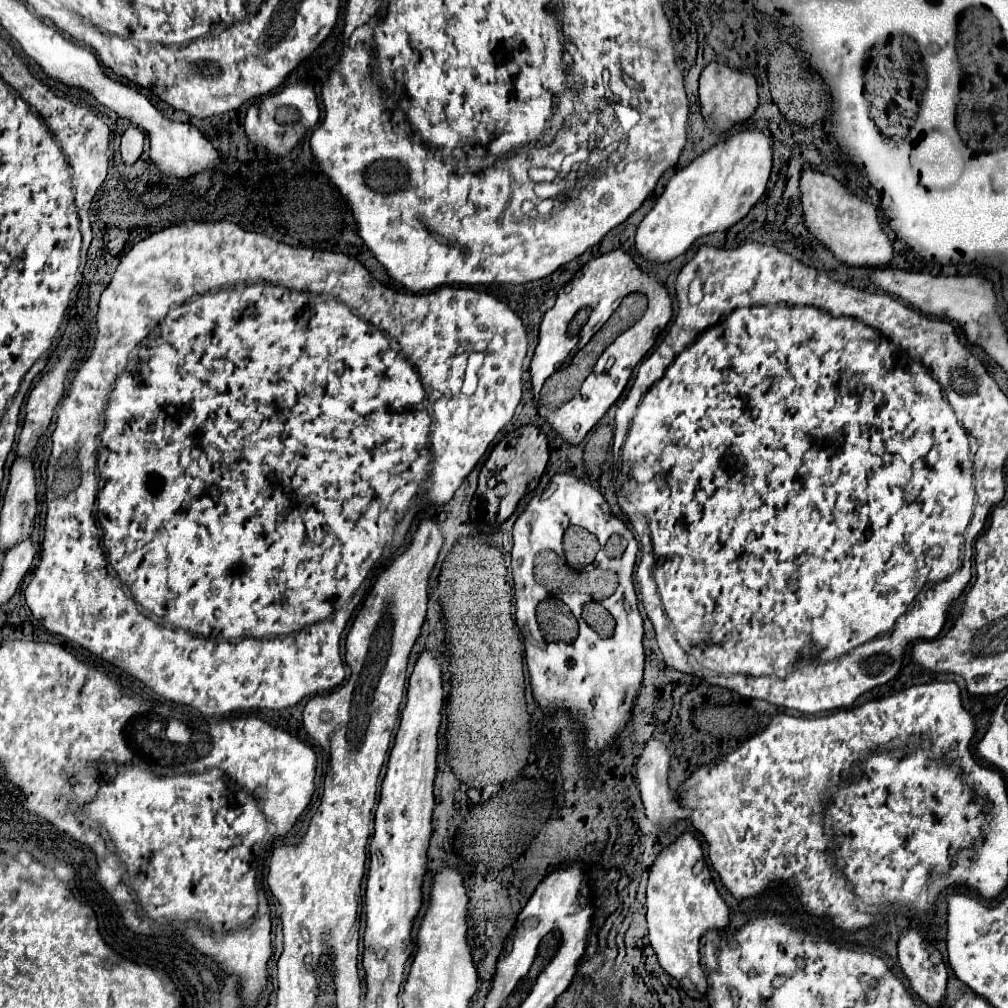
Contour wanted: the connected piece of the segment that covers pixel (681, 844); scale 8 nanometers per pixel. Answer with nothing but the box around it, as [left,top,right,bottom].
[647,833,729,999]

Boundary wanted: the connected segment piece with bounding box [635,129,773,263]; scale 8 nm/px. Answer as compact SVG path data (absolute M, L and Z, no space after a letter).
M759 131L733 133L729 139L717 143L701 157L697 157L685 169L679 169L665 191L657 199L655 207L637 227L635 249L651 263L669 263L683 255L695 239L727 231L739 223L751 207L765 193L765 185L771 173L771 143Z

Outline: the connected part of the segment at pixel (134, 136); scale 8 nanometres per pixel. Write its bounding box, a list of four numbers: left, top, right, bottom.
[121,127,145,165]

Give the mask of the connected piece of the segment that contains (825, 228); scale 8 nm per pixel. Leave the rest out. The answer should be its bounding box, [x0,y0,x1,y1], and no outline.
[799,167,893,267]

